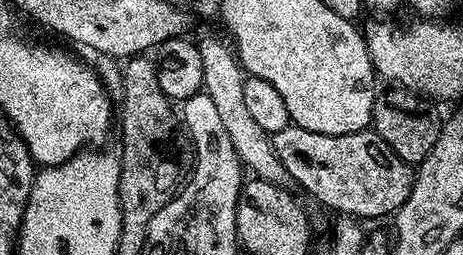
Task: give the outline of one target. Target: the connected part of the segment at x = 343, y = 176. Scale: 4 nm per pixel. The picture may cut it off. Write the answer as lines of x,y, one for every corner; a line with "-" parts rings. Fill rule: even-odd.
289,125
271,135
272,149
282,162
289,179
302,186
316,201
348,218
366,220
366,218
388,217
400,208
412,192
415,175
411,165
398,158
394,150
372,130
346,135
322,135
308,131
304,127

